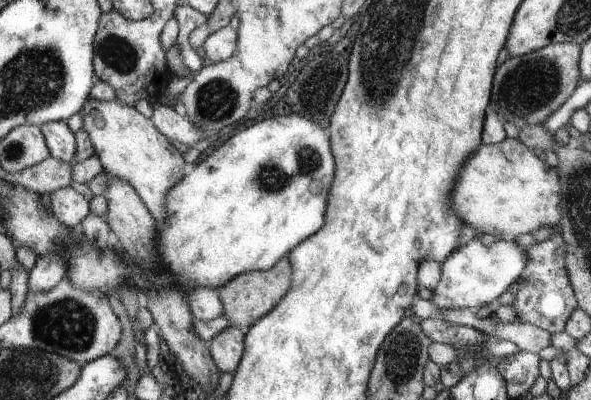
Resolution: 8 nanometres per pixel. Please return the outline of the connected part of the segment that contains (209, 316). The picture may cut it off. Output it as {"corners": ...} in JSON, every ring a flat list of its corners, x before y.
{"corners":[[197,286,195,290,186,292,189,298,189,308,194,318,201,321,215,320,223,314,220,288]]}

